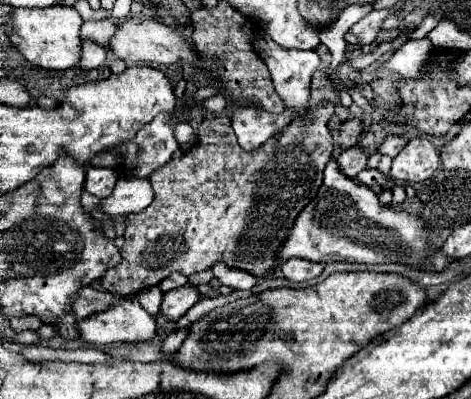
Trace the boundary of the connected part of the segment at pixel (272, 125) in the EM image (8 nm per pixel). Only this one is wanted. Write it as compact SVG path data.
M239 106L231 120L233 120L233 130L237 134L239 146L245 152L255 152L269 138L281 134L289 126L291 114L287 112L271 114L257 106Z

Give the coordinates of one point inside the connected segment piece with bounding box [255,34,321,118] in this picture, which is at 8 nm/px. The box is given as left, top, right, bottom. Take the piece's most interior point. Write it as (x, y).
(291, 70)

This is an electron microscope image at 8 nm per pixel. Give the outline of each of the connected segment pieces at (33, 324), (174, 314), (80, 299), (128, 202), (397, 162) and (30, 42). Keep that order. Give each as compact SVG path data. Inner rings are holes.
M23 316L23 318L11 318L9 320L11 328L19 334L19 332L25 332L25 330L39 330L43 326L43 322L39 322L37 318L31 318L31 316Z
M181 286L181 288L169 290L163 294L161 314L167 320L179 320L199 298L201 296L199 296L199 290L195 286Z
M85 286L71 300L71 310L75 310L75 318L81 320L81 318L87 318L89 314L105 310L107 306L111 306L115 302L117 302L115 294L109 294L105 290L95 290L91 286Z
M121 176L115 184L111 196L103 198L97 210L105 216L119 216L119 214L133 214L145 210L153 202L153 188L147 178L129 178Z
M415 136L393 158L391 178L407 178L407 182L425 182L439 168L439 152L425 136Z
M51 6L51 8L15 8L13 20L9 22L11 42L19 52L35 66L45 70L67 70L81 60L81 38L79 28L83 24L81 14L75 8Z

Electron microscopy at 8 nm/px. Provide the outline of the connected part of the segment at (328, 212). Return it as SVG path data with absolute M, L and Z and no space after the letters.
M331 154L323 184L317 196L299 212L295 218L283 246L275 252L275 266L281 266L289 258L305 258L309 262L401 262L405 266L425 268L441 272L449 262L441 252L431 252L427 248L427 236L423 232L421 218L393 210L393 206L381 206L377 194L347 178Z

